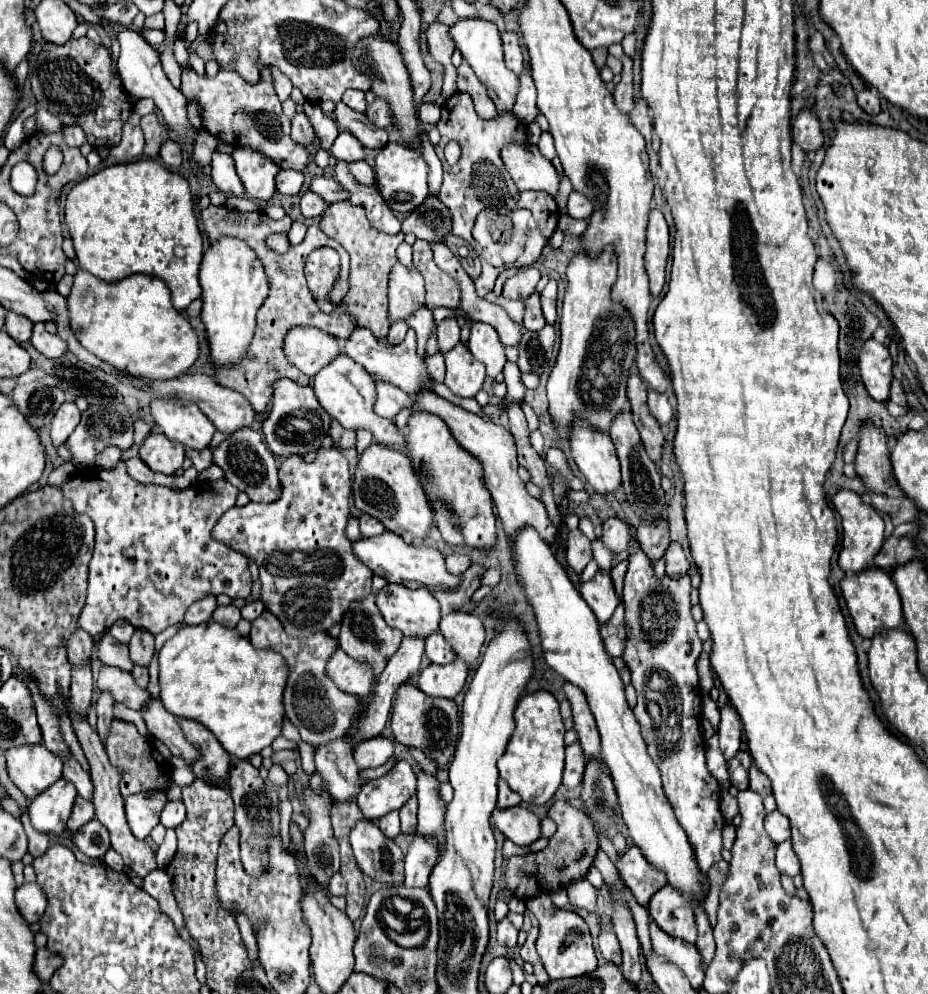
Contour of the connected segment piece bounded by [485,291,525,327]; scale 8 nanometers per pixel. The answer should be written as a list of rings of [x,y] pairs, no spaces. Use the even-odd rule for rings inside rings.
[[[493,291],[489,292],[485,299],[491,301],[492,303],[497,303],[501,305],[508,313],[508,315],[518,324],[520,327],[524,327],[523,316],[525,311],[525,299],[520,299],[517,301],[505,299],[502,295],[496,295]]]

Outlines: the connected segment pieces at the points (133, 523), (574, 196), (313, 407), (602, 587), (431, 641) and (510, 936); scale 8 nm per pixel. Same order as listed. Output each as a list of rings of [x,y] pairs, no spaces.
[[[119,461],[115,469],[87,469],[79,471],[63,485],[65,499],[71,499],[77,513],[89,515],[95,523],[95,549],[89,563],[89,587],[87,601],[81,611],[79,627],[85,629],[91,637],[99,637],[109,631],[109,627],[125,619],[133,627],[147,629],[157,635],[169,625],[181,623],[185,611],[191,603],[203,599],[205,595],[229,595],[231,599],[247,599],[251,593],[251,573],[249,561],[245,555],[223,547],[221,543],[209,541],[209,531],[217,519],[235,505],[237,487],[227,479],[219,479],[211,485],[197,485],[183,491],[175,491],[163,485],[143,485],[137,483],[127,471],[125,461]]]
[[[573,191],[571,195],[569,195],[569,199],[567,199],[567,215],[569,217],[575,217],[575,219],[587,219],[589,215],[591,215],[591,211],[593,211],[593,205],[591,205],[591,201],[583,195],[583,193],[579,193],[579,191]]]
[[[279,379],[273,387],[273,401],[267,411],[267,419],[263,423],[263,435],[267,447],[277,457],[289,457],[289,455],[305,455],[309,451],[317,451],[327,437],[331,417],[323,411],[323,407],[317,403],[317,397],[313,389],[307,385],[299,385],[291,379]]]
[[[597,571],[595,579],[591,579],[589,583],[583,583],[581,595],[587,601],[587,605],[591,607],[591,611],[595,613],[599,623],[607,623],[619,605],[619,597],[613,591],[613,583],[611,583],[609,573]]]
[[[435,631],[433,635],[427,637],[427,645],[425,645],[425,655],[429,657],[431,663],[451,663],[455,659],[451,647],[447,645],[447,641],[443,639],[443,635],[439,631]]]
[[[503,919],[497,925],[497,941],[503,947],[517,947],[517,929],[509,923],[509,919]]]

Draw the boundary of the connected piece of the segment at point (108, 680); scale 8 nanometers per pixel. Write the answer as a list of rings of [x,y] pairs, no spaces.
[[[103,665],[101,671],[99,671],[97,687],[103,689],[103,691],[109,691],[117,703],[123,703],[123,705],[127,705],[129,709],[135,709],[135,711],[139,711],[149,701],[147,689],[137,687],[131,673],[121,671],[119,667]]]

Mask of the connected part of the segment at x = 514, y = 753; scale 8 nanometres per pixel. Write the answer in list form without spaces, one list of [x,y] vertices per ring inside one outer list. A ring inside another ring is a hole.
[[[535,691],[523,695],[515,709],[515,733],[509,739],[507,751],[497,763],[501,777],[509,787],[521,795],[523,801],[533,805],[545,805],[561,785],[565,745],[565,727],[559,715],[559,701],[549,691]]]

